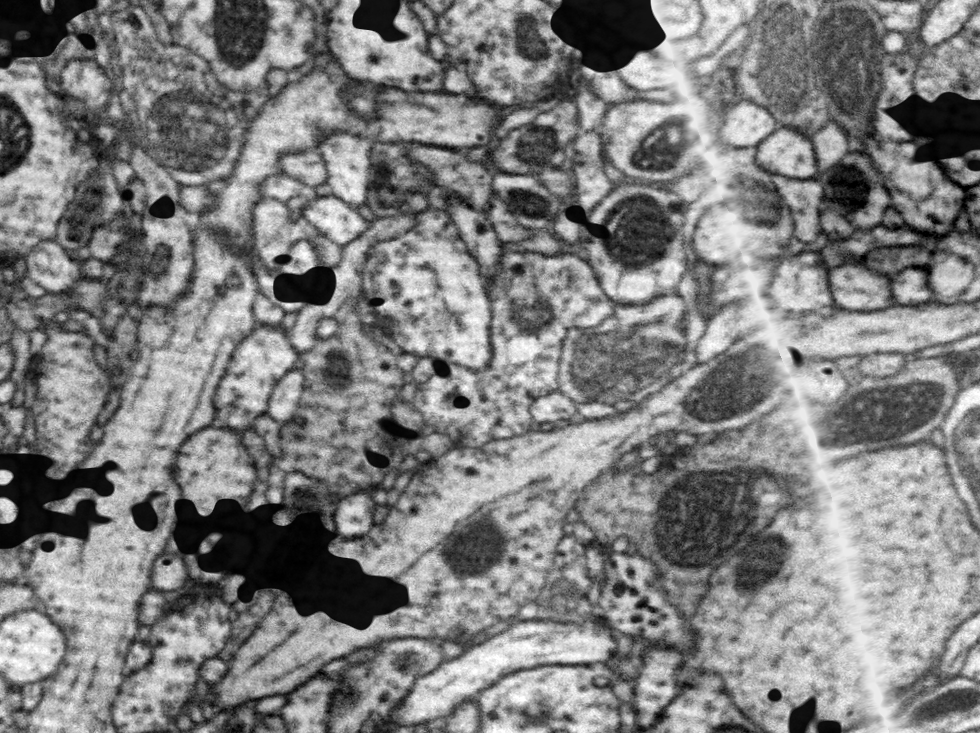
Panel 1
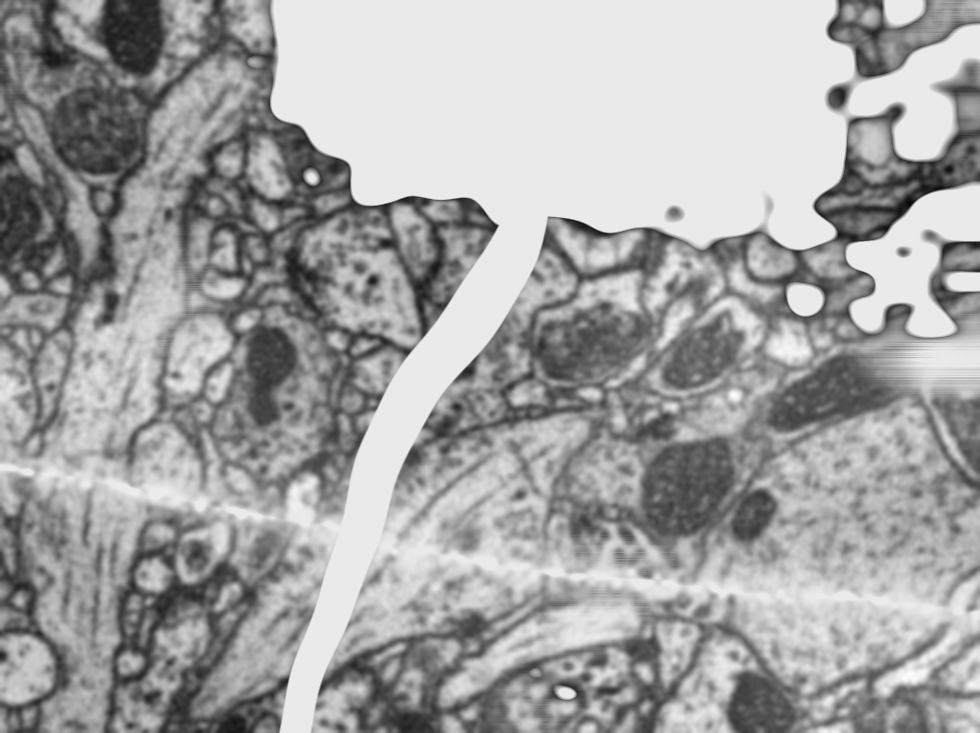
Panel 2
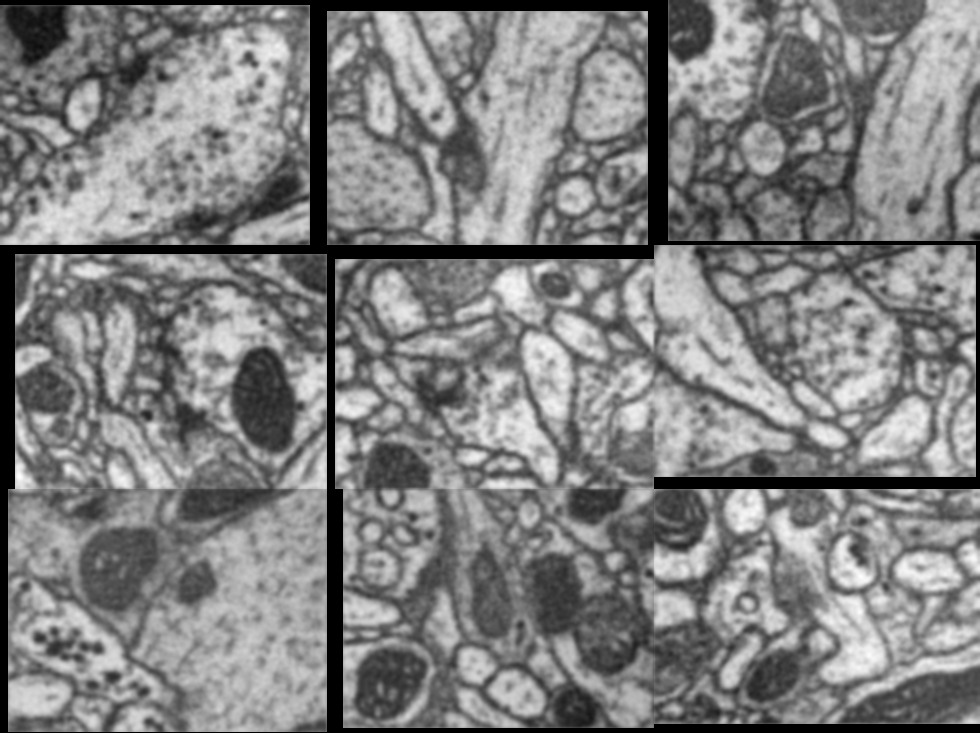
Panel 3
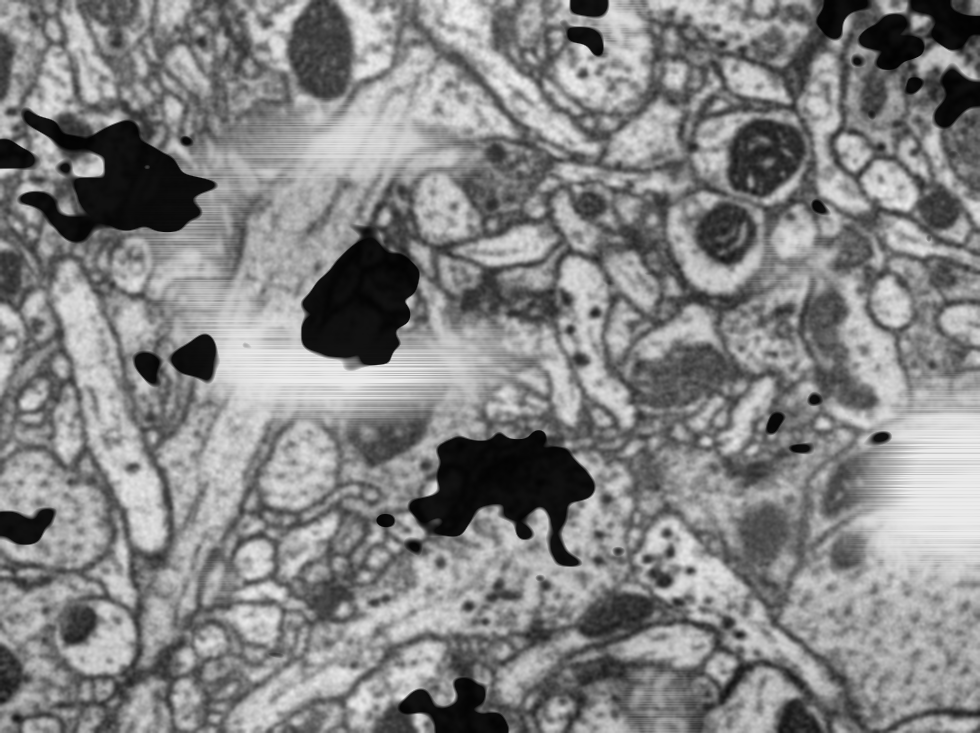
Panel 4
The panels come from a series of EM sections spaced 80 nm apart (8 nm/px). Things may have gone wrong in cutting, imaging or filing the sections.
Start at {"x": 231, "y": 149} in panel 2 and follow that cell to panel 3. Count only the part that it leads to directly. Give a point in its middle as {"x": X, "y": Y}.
{"x": 355, "y": 295}

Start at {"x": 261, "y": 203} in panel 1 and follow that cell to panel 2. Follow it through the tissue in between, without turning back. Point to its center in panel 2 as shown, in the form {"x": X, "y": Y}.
{"x": 199, "y": 228}

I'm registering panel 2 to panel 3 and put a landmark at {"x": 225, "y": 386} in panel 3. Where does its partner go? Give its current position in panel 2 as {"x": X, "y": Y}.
{"x": 93, "y": 22}

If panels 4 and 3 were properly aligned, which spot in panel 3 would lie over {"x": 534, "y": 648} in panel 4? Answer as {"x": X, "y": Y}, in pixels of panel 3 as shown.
{"x": 205, "y": 235}

